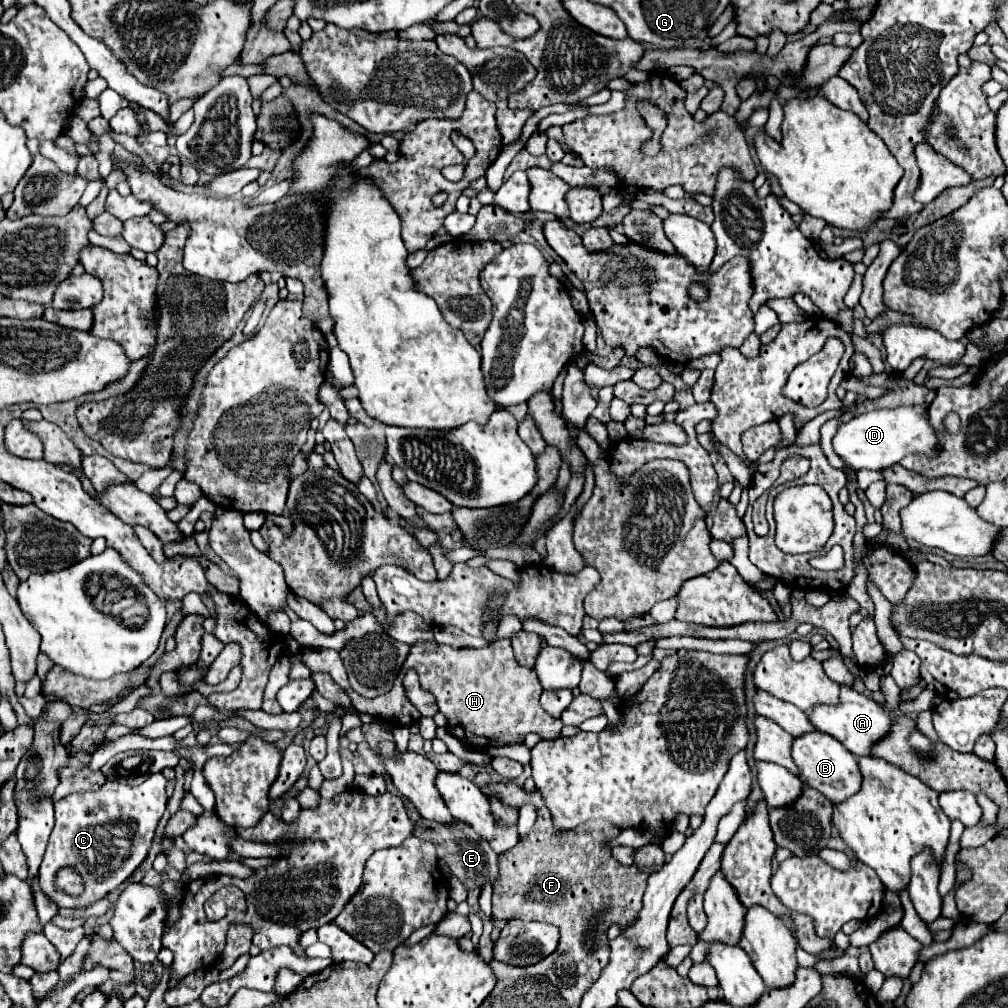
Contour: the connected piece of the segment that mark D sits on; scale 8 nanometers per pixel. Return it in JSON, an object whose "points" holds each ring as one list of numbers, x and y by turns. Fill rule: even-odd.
{"points":[[896,407,896,409,874,409,844,423,834,435,834,451,844,459,850,469,882,469,898,463,906,455,926,455,928,459,938,455,942,443,936,429,930,425,926,407]]}

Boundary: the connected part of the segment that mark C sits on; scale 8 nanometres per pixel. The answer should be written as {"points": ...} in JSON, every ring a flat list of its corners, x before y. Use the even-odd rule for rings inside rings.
{"points":[[154,773,150,775,142,785,138,787,130,787,126,783,120,781,108,781,104,787,100,787,98,791,78,791,78,793,70,793,64,799,54,803,56,809,56,825,54,831,50,835,48,841,48,849,40,867,40,887,42,891,54,899,58,903,58,907,66,907,66,909,86,909,92,903,100,901,102,897,106,897,110,891,114,891,116,887,120,887,126,879,132,877,132,873,144,863,144,859,148,857,148,851,152,847,154,835,156,835,156,827,160,823,160,817,166,811,166,779,162,773],[116,823,120,825,136,825,136,829,114,829],[64,867,72,867,80,873,82,881,84,881,84,893,80,893,78,897,72,897,64,891,56,889,56,873,58,869]]}

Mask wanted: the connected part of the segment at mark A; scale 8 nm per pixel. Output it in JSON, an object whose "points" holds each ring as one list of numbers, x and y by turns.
{"points":[[842,685,842,693,840,693,840,705,836,705,836,707,826,707,826,705,814,707,810,721,818,731,838,739,856,757,868,757,870,749,880,739,884,739,892,727,892,719,886,715,882,705,878,705,874,699,870,699,870,697,850,689,850,687,844,687,844,685]]}

